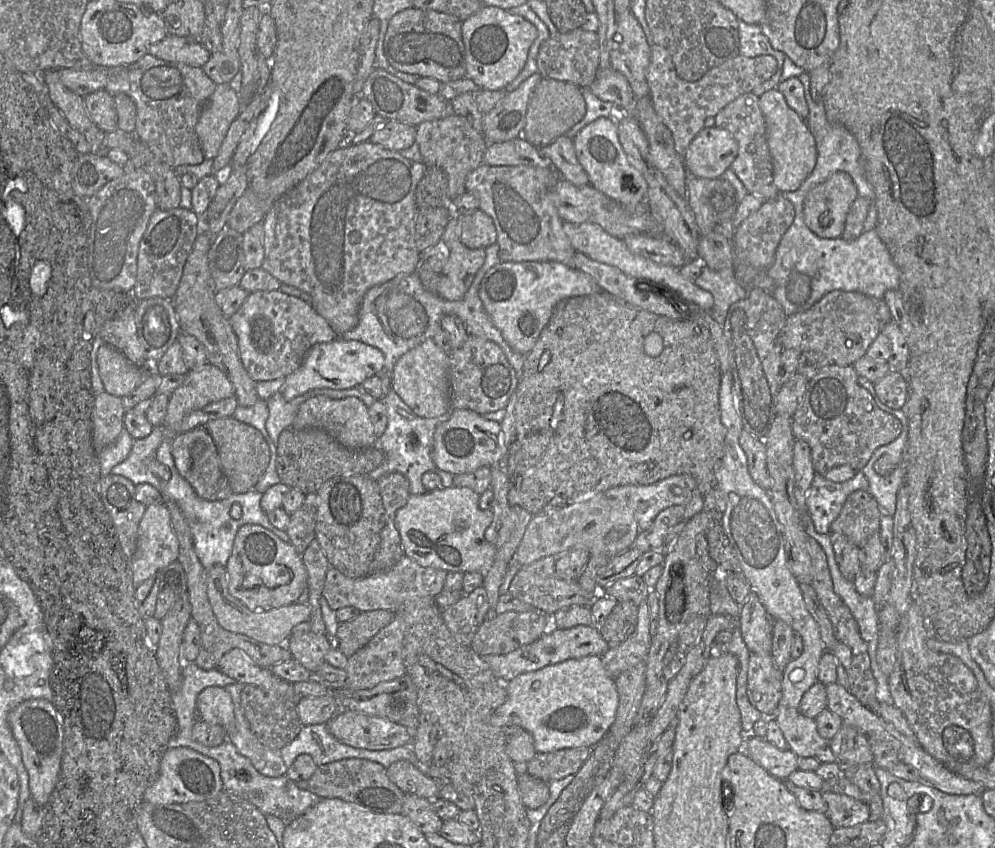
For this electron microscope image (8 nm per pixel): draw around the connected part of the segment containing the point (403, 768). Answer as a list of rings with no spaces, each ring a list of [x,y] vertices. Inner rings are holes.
[[[400,760],[394,762],[387,767],[386,771],[389,779],[405,794],[415,794],[428,800],[439,798],[443,784],[422,774],[409,761]]]

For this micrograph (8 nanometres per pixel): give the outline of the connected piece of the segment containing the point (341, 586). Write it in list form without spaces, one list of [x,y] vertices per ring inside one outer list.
[[[405,554],[390,570],[375,576],[351,578],[331,566],[326,573],[323,597],[335,611],[350,606],[361,612],[384,609],[395,613],[410,600],[436,597],[444,589],[447,574],[442,569],[420,566]]]

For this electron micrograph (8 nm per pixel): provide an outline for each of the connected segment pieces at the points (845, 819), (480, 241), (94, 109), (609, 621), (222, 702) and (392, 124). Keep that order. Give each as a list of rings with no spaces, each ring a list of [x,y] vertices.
[[[823,792],[822,798],[827,805],[826,816],[834,829],[869,821],[869,808],[865,802],[834,792]]]
[[[481,209],[457,214],[462,243],[470,249],[483,248],[497,242],[493,219]]]
[[[105,89],[84,97],[85,108],[91,120],[105,133],[117,129],[117,112],[113,95]]]
[[[617,602],[598,627],[609,648],[619,646],[633,634],[637,626],[638,607],[632,602]]]
[[[221,687],[205,688],[197,697],[199,720],[218,724],[229,731],[235,721],[234,704],[230,693]]]
[[[388,120],[372,134],[369,142],[392,151],[401,151],[412,146],[415,139],[415,126]]]

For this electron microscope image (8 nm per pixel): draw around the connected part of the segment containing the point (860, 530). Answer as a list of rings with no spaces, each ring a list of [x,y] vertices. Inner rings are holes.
[[[868,491],[851,493],[830,527],[830,535],[842,534],[858,548],[879,532],[882,510]]]

